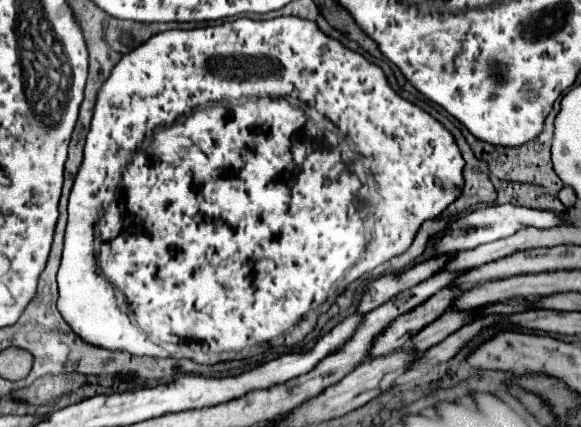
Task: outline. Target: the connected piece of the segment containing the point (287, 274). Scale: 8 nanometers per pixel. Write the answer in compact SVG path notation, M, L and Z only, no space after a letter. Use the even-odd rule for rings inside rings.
M284 16L274 20L250 20L250 18L238 18L232 22L222 22L216 26L204 26L196 30L172 30L172 32L160 32L160 36L154 36L148 40L148 44L142 44L136 48L136 52L130 52L120 60L116 70L112 70L112 76L104 82L104 88L98 92L98 100L94 106L94 118L92 126L86 138L84 148L84 160L75 177L68 200L68 221L65 230L64 248L62 252L62 264L58 270L58 308L64 320L72 326L72 330L90 344L104 346L110 350L126 350L130 354L146 354L146 338L150 340L168 340L172 342L174 336L184 340L200 340L206 342L212 352L230 352L230 350L244 350L250 344L270 342L278 336L288 334L294 326L300 330L300 340L314 328L318 314L326 312L338 294L356 278L360 278L364 272L372 270L374 266L390 260L396 254L402 254L414 240L416 230L420 224L428 218L440 216L452 200L460 194L462 180L462 168L464 160L460 156L460 150L452 138L452 134L434 120L428 112L420 110L412 102L400 98L386 82L384 72L370 64L360 54L344 48L338 40L328 38L318 30L314 22L300 20L296 16ZM240 98L296 98L300 102L306 102L308 106L314 106L320 114L324 114L334 126L338 128L338 134L348 138L354 144L354 152L364 157L364 168L369 169L368 179L362 178L358 170L354 170L356 162L350 162L342 158L338 150L332 150L324 138L320 138L320 130L312 124L310 116L304 114L304 110L294 104L292 100L248 100L244 104L224 104L234 102ZM146 138L152 138L152 146L144 146ZM324 148L330 150L330 154L324 154ZM285 171L294 171L294 180L280 180ZM120 182L120 194L114 198L114 202L107 206L105 200L112 196L112 186ZM324 186L324 196L334 196L332 200L340 200L338 210L318 210L318 190ZM376 206L374 228L372 234L368 234L368 212ZM94 238L102 240L100 244L100 266L98 266ZM116 288L124 292L128 300L128 312L118 306L116 302Z

